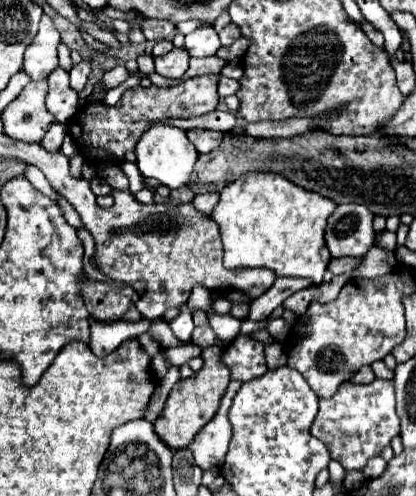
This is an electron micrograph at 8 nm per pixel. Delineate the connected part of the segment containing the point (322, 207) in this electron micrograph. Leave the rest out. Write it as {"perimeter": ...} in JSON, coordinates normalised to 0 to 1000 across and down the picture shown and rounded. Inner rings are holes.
{"perimeter":[[[659,349],[582,353],[534,381],[529,405],[510,425],[538,486],[543,542],[635,538],[659,546],[663,558],[736,558],[750,575],[769,575],[793,530],[774,470],[803,421],[803,405],[697,373],[697,365],[659,357]]]}

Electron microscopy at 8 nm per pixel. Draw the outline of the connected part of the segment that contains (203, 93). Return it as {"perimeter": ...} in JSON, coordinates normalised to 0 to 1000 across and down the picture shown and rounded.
{"perimeter":[[[486,151],[447,159],[418,175],[317,175],[308,179],[279,216],[260,216],[250,208],[212,208],[202,212],[178,240],[168,244],[168,264],[188,280],[197,304],[221,300],[255,300],[260,308],[274,308],[279,317],[298,321],[303,304],[322,304],[332,276],[341,264],[365,256],[370,248],[389,248],[409,236],[471,236],[510,228],[524,212],[524,159],[529,151]]]}

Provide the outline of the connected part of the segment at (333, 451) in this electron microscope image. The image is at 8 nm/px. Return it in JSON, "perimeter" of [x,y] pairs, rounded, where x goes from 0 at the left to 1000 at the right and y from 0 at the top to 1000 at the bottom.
{"perimeter":[[[899,764],[889,776],[856,776],[841,768],[822,772],[793,804],[769,804],[764,837],[745,857],[745,873],[788,901],[793,921],[808,925],[832,950],[870,950],[880,929],[918,913],[957,869],[962,849],[952,837],[947,772],[918,764]]]}

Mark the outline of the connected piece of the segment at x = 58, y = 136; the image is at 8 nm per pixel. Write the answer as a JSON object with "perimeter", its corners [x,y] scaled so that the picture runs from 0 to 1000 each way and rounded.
{"perimeter":[[[125,248],[125,256],[120,256],[120,260],[111,264],[111,272],[96,280],[96,292],[101,292],[111,304],[130,308],[130,304],[139,304],[139,296],[149,296],[154,272],[159,272],[154,252],[149,252],[149,248]]]}

